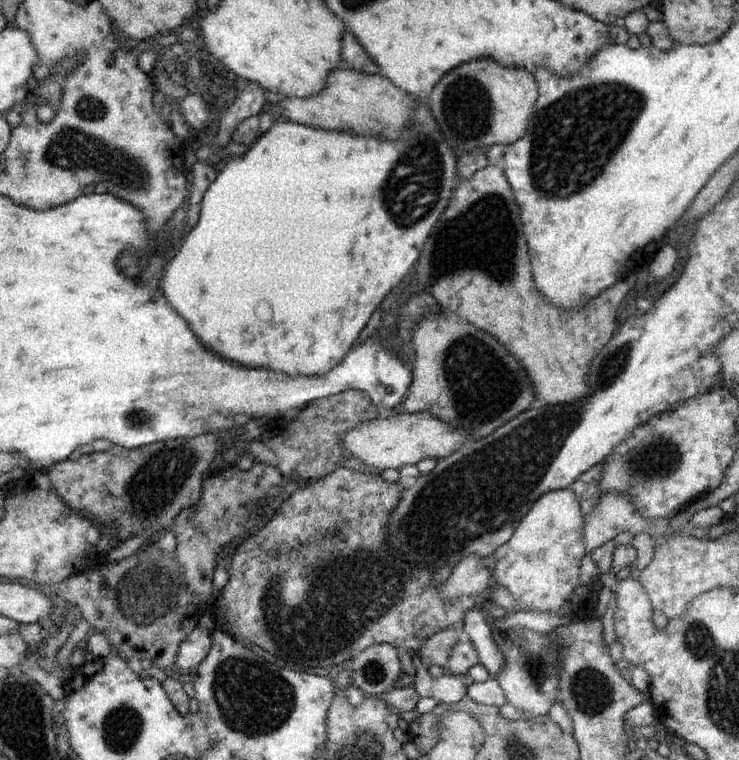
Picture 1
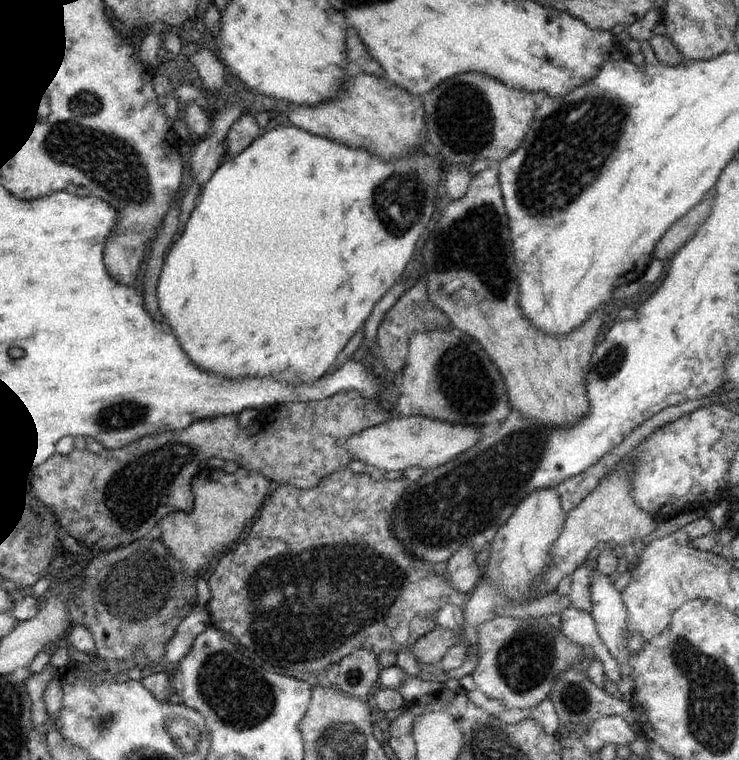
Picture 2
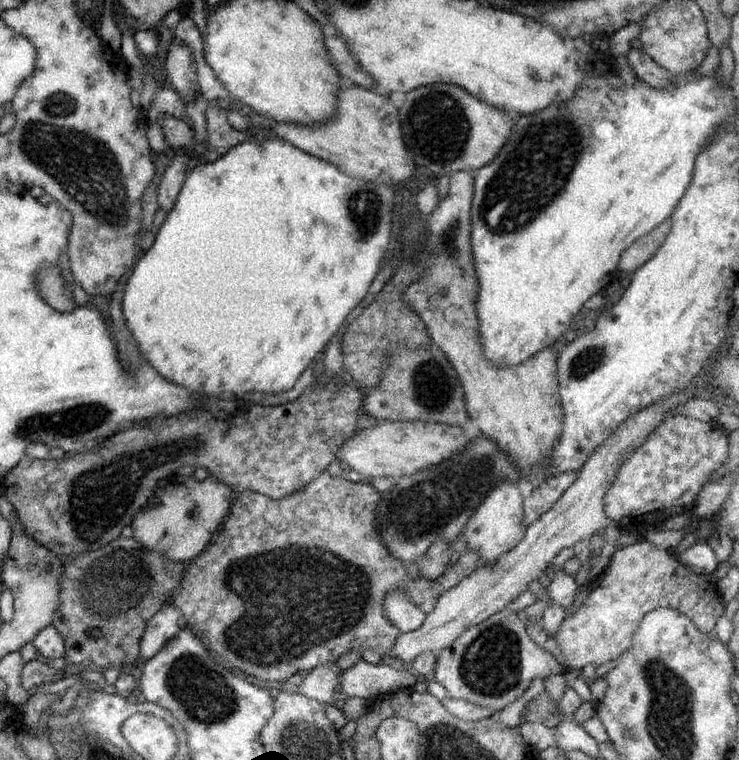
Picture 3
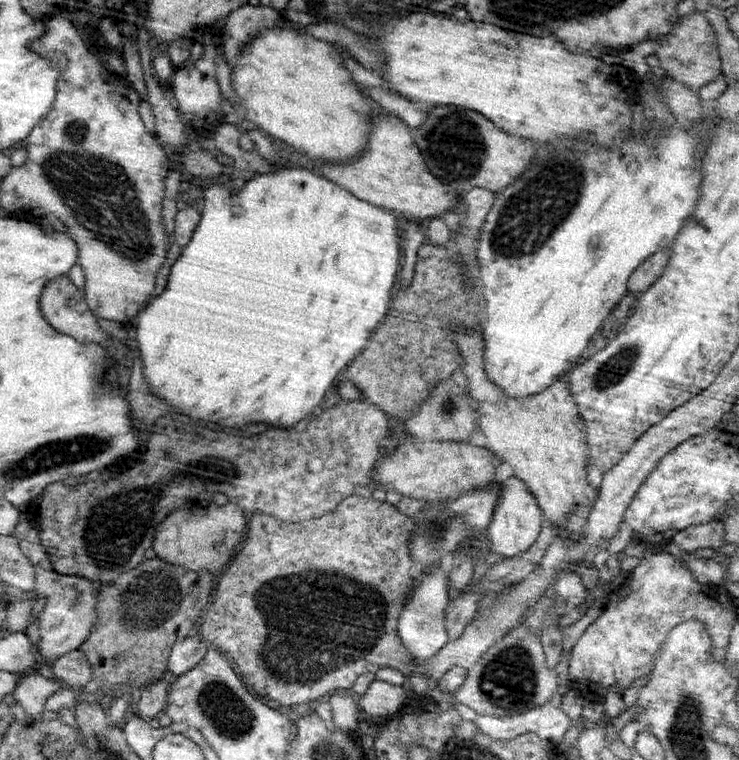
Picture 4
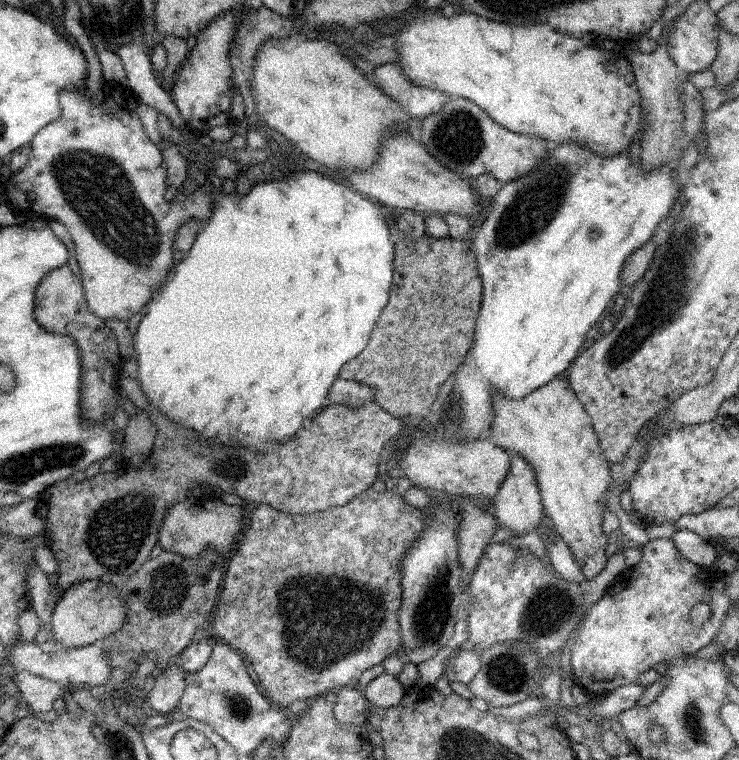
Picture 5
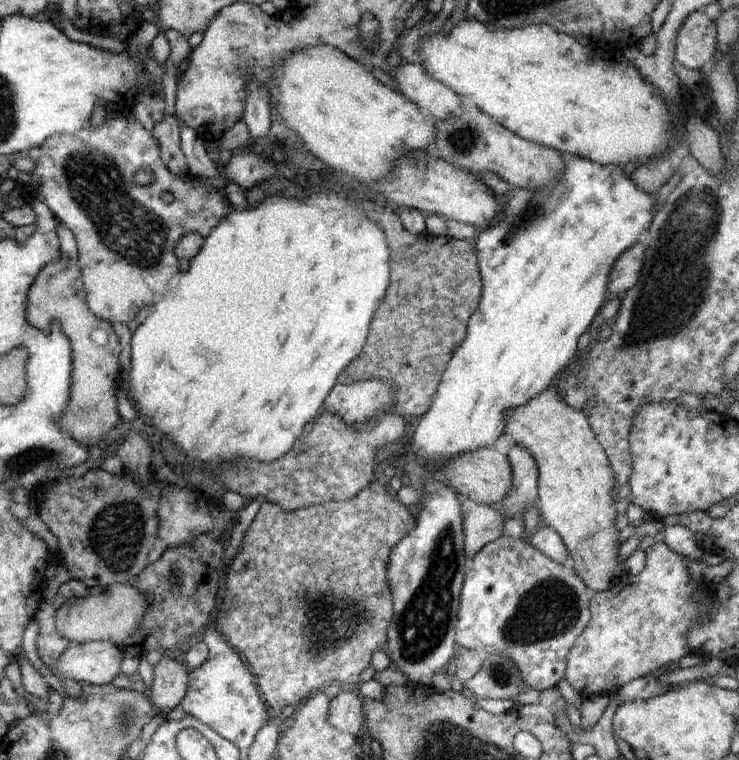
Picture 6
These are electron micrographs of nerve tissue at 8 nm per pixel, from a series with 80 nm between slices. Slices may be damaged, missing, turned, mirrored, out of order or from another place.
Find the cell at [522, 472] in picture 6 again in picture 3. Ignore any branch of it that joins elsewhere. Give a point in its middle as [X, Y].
[498, 525]

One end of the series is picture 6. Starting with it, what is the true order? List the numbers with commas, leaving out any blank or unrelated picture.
6, 5, 4, 3, 2, 1

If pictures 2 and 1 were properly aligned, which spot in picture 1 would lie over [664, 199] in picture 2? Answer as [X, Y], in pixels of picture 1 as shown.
[673, 188]

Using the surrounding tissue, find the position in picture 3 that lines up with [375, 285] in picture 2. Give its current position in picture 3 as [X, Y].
[342, 291]

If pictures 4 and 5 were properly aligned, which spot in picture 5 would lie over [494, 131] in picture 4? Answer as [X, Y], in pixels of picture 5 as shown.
[490, 121]

